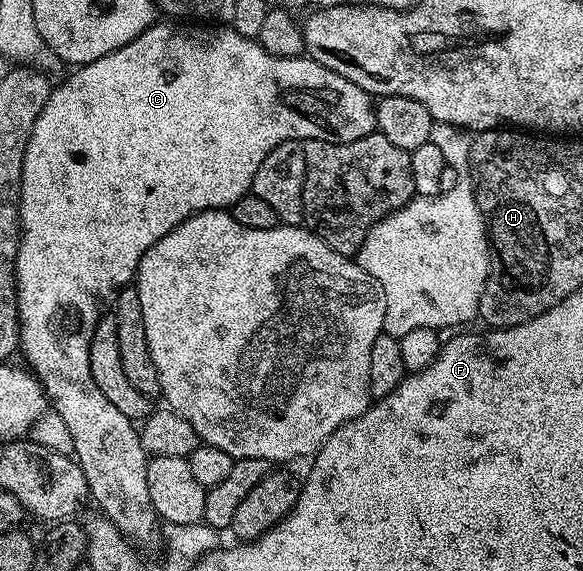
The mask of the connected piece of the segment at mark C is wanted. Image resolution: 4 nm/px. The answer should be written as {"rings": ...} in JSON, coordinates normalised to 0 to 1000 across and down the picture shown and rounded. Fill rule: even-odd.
{"rings":[[[281,40],[288,42],[259,42],[249,56],[237,60],[237,67],[230,67],[230,74],[216,74],[216,81],[196,88],[196,95],[182,95],[182,102],[136,114],[118,140],[105,138],[105,147],[98,145],[91,152],[79,186],[72,186],[72,200],[65,200],[65,214],[58,214],[51,249],[45,249],[34,320],[34,429],[27,447],[27,541],[34,552],[33,615],[38,623],[41,616],[43,627],[48,629],[46,643],[75,678],[75,692],[86,702],[87,720],[98,722],[106,739],[113,739],[113,748],[120,751],[115,769],[123,776],[127,802],[141,816],[141,830],[148,830],[153,870],[160,877],[165,874],[175,902],[196,914],[196,921],[202,921],[209,937],[218,939],[240,963],[249,963],[247,960],[257,958],[271,946],[271,905],[257,879],[257,851],[250,851],[250,823],[257,799],[247,790],[235,744],[182,699],[182,690],[175,690],[175,683],[168,683],[168,674],[161,671],[161,655],[154,655],[154,592],[175,552],[172,518],[190,520],[208,504],[221,503],[228,496],[233,468],[244,459],[244,445],[250,445],[250,438],[257,438],[264,424],[292,410],[298,396],[305,396],[336,371],[396,366],[401,354],[427,342],[436,305],[443,305],[449,277],[456,277],[456,270],[470,263],[470,256],[492,245],[564,245],[581,252],[614,249],[614,242],[628,242],[645,229],[640,170],[607,151],[607,144],[587,137],[587,130],[564,126],[559,116],[527,96],[477,102],[458,91],[444,70],[408,60],[396,46]]]}

